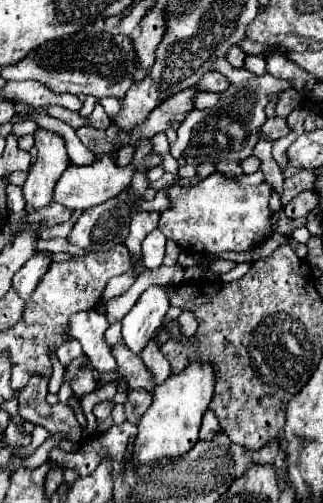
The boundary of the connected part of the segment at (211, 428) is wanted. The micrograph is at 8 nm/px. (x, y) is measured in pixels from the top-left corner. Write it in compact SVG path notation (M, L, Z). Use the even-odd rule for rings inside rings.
M206 412L204 418L202 418L202 428L199 431L200 440L212 440L216 434L220 432L220 424L218 424L218 418L214 416L214 412Z

